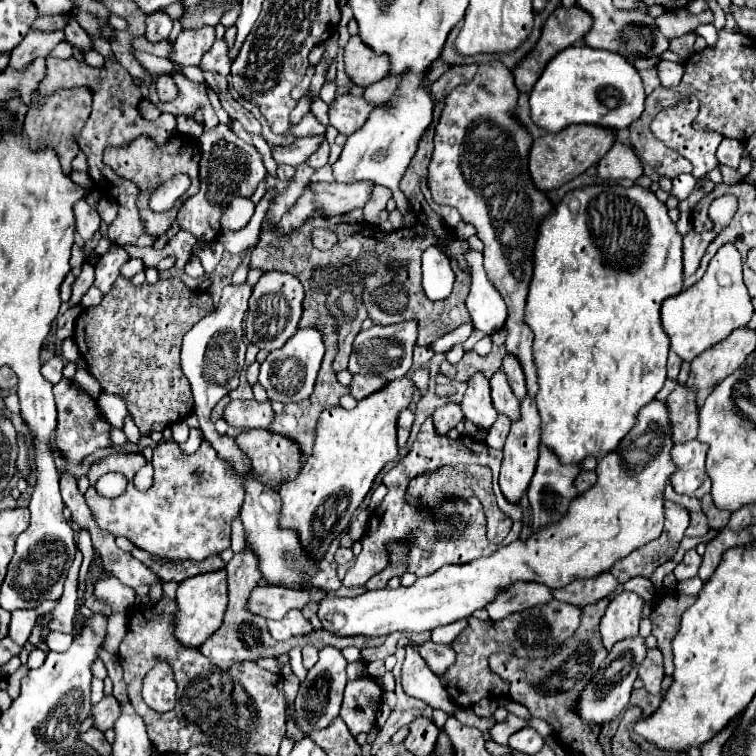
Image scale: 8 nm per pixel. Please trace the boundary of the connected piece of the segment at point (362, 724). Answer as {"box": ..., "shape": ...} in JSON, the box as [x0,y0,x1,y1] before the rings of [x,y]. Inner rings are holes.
{"box":[342,676,382,736],"shape":[[[362,676],[346,684],[342,700],[342,720],[352,736],[370,732],[376,720],[376,710],[382,704],[382,688],[370,676]]]}

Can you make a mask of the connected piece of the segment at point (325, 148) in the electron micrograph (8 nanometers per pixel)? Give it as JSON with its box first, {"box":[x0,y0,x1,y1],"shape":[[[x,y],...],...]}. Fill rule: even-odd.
{"box":[306,142,330,168],"shape":[[[324,142],[324,144],[320,146],[320,150],[306,160],[306,164],[308,164],[308,166],[314,166],[314,168],[324,166],[324,164],[328,162],[328,152],[330,152],[330,146],[328,146],[328,142]]]}

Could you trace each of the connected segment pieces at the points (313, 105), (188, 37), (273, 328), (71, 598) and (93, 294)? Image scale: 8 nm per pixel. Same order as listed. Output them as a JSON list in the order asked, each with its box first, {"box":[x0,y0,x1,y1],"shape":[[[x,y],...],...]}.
[{"box":[310,97,328,128],"shape":[[[314,97],[313,100],[310,100],[310,112],[316,116],[316,120],[328,128],[328,120],[326,120],[326,102],[321,100],[321,98]]]},{"box":[170,26,214,66],"shape":[[[204,26],[200,30],[184,30],[174,42],[174,50],[170,52],[170,62],[178,66],[196,66],[202,56],[214,44],[214,28]]]},{"box":[246,272,304,350],"shape":[[[266,272],[252,290],[250,306],[246,314],[246,338],[262,350],[278,350],[282,348],[298,330],[298,322],[302,316],[302,300],[304,288],[300,286],[298,278],[284,272]]]},{"box":[50,552,82,634],"shape":[[[76,552],[76,558],[72,562],[72,568],[68,572],[68,578],[64,582],[64,594],[60,596],[56,608],[51,611],[50,632],[61,632],[73,634],[73,618],[76,612],[76,601],[78,598],[78,570],[82,564],[82,552]]]},{"box":[80,286,102,308],"shape":[[[90,286],[90,290],[84,294],[80,306],[82,308],[88,308],[88,306],[98,306],[100,302],[102,302],[102,292],[96,286]]]}]

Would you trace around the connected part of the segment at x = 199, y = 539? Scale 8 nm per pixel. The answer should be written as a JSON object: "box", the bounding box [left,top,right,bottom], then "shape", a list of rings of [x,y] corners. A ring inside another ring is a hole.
{"box":[84,440,244,562],"shape":[[[206,440],[194,454],[184,454],[176,442],[160,442],[150,460],[142,452],[112,454],[92,464],[88,480],[90,488],[84,496],[96,524],[114,536],[128,538],[152,556],[168,560],[200,562],[230,548],[230,522],[244,502],[244,482],[216,456],[216,450]],[[148,462],[154,466],[154,484],[146,492],[138,492],[132,478]],[[106,472],[120,472],[128,478],[128,486],[118,498],[104,498],[96,492],[96,482]]]}

